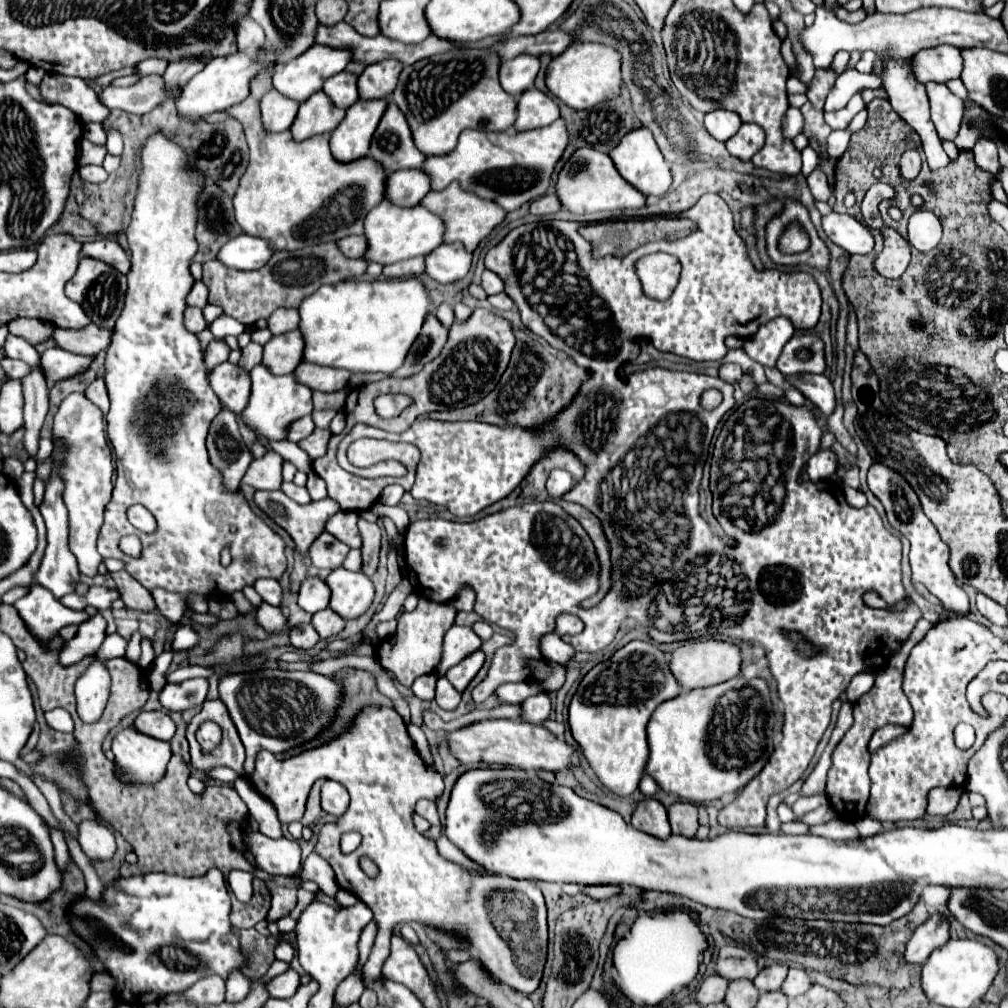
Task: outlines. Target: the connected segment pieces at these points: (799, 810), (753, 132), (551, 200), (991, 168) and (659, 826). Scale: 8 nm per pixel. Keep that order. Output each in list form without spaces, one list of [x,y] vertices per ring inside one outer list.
[[[825,794],[799,798],[799,800],[793,804],[793,812],[795,812],[797,816],[803,816],[803,814],[807,814],[807,812],[815,810],[815,808],[817,808],[817,806],[821,806],[821,804],[827,804],[827,802],[829,802],[829,800],[827,800],[827,796],[825,796]]]
[[[743,124],[739,132],[725,142],[731,156],[739,160],[751,160],[765,142],[765,132],[757,124]]]
[[[547,194],[547,196],[541,196],[537,200],[531,202],[531,214],[555,214],[559,212],[563,206],[557,198],[557,194]]]
[[[989,138],[979,140],[975,144],[975,148],[973,148],[973,158],[975,158],[975,162],[977,162],[979,168],[987,170],[993,176],[999,176],[1001,164],[997,160],[997,146],[995,146],[993,140],[989,140]]]
[[[645,798],[637,804],[633,812],[633,826],[645,834],[651,834],[655,838],[665,840],[671,836],[671,828],[667,822],[667,810],[661,802],[655,798]]]

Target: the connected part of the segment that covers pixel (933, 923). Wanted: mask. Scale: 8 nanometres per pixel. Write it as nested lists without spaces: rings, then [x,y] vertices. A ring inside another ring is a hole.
[[[933,914],[921,926],[917,926],[913,936],[909,938],[907,950],[905,950],[907,962],[925,964],[929,954],[935,948],[943,946],[949,938],[951,938],[949,936],[949,920],[943,914]]]

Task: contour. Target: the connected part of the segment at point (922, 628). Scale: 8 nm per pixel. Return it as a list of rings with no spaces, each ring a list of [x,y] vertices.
[[[921,618],[917,622],[913,634],[909,636],[909,640],[901,646],[901,650],[875,674],[873,688],[853,704],[853,718],[855,718],[853,726],[847,730],[847,734],[843,736],[839,746],[835,748],[833,766],[831,766],[829,778],[827,778],[827,796],[831,798],[831,804],[837,810],[837,814],[847,822],[855,822],[855,820],[865,816],[865,806],[867,806],[867,800],[869,800],[869,786],[871,786],[869,774],[867,774],[871,754],[867,752],[867,744],[869,744],[869,738],[873,736],[873,732],[881,726],[887,726],[887,724],[898,724],[906,728],[913,724],[911,704],[901,690],[903,664],[907,662],[911,648],[917,642],[921,642],[921,638],[927,634],[927,630],[933,628],[935,624],[937,622],[929,622]]]

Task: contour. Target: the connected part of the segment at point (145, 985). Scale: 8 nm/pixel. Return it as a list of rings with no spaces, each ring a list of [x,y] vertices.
[[[217,868],[199,878],[169,874],[145,874],[127,880],[117,878],[107,884],[105,896],[105,902],[91,902],[87,898],[79,900],[67,914],[67,920],[73,930],[93,946],[107,972],[117,980],[123,1002],[143,1004],[147,998],[161,1000],[171,992],[187,990],[193,982],[209,974],[217,974],[227,980],[233,970],[241,970],[247,964],[247,958],[241,954],[239,938],[229,922],[231,896],[225,878]]]

